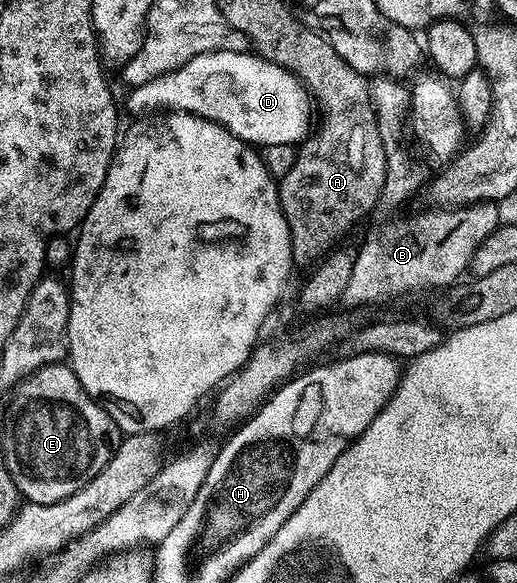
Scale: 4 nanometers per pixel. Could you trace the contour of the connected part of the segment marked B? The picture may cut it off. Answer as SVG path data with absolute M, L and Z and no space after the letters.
M480 202L478 204L468 204L466 206L451 206L448 207L446 210L439 210L443 212L423 212L420 214L420 216L411 216L408 218L408 220L379 220L376 222L375 225L371 228L371 233L367 236L367 241L364 242L363 245L358 245L357 251L355 253L355 261L353 262L353 274L349 274L349 286L345 286L345 290L343 291L341 300L342 303L347 303L349 307L351 308L359 308L362 306L362 304L387 304L390 302L390 300L395 300L398 298L398 296L407 296L410 294L410 292L423 292L426 290L426 288L441 288L440 290L446 289L448 286L454 285L456 281L459 279L458 276L462 274L464 271L465 273L468 271L468 268L471 264L471 258L473 254L476 252L476 250L481 246L481 242L485 242L485 238L489 238L489 234L493 234L495 232L495 229L499 227L501 223L501 217L499 217L499 208L500 205L495 202Z

